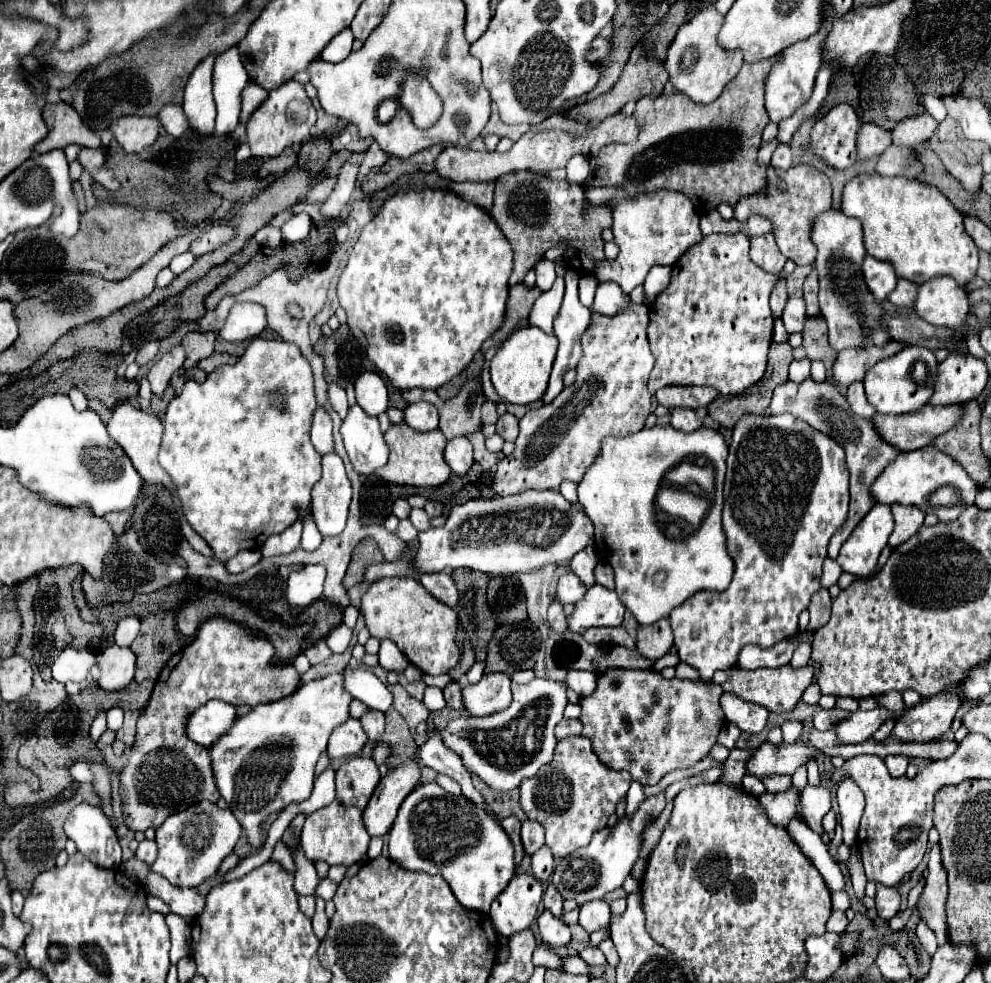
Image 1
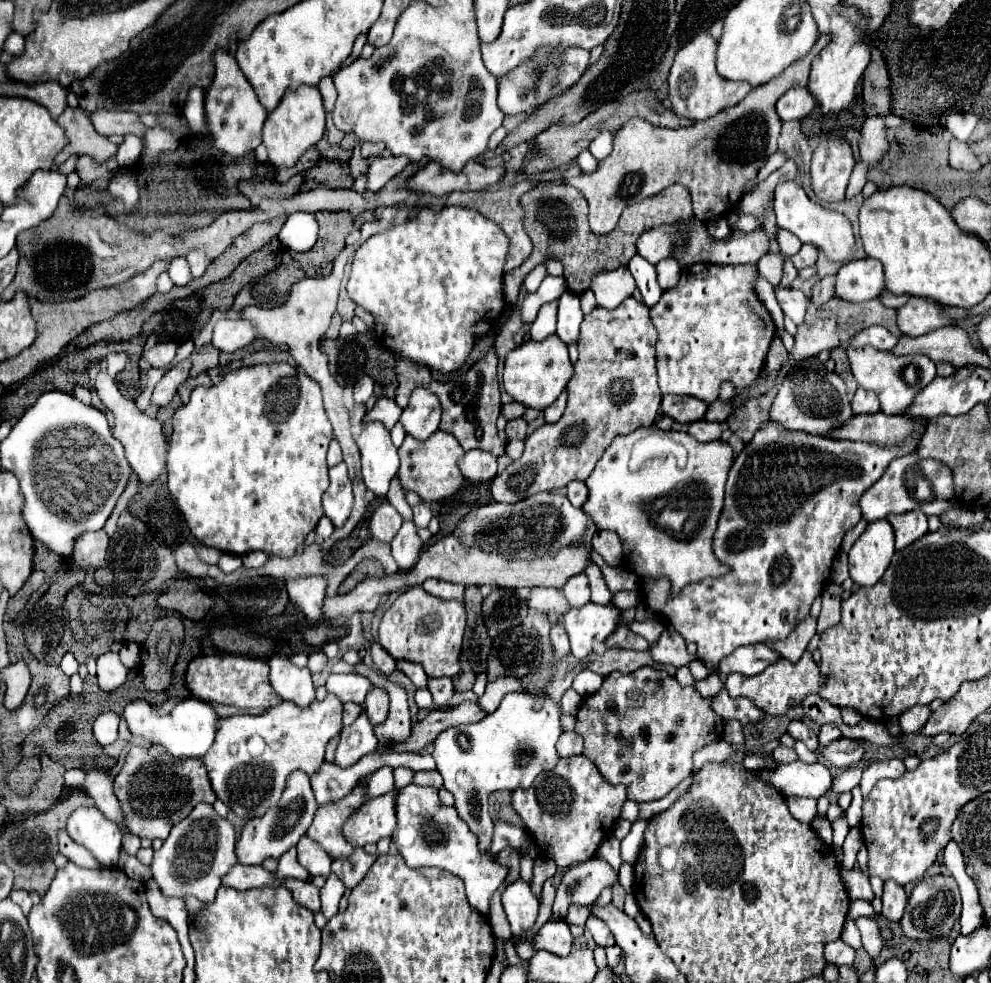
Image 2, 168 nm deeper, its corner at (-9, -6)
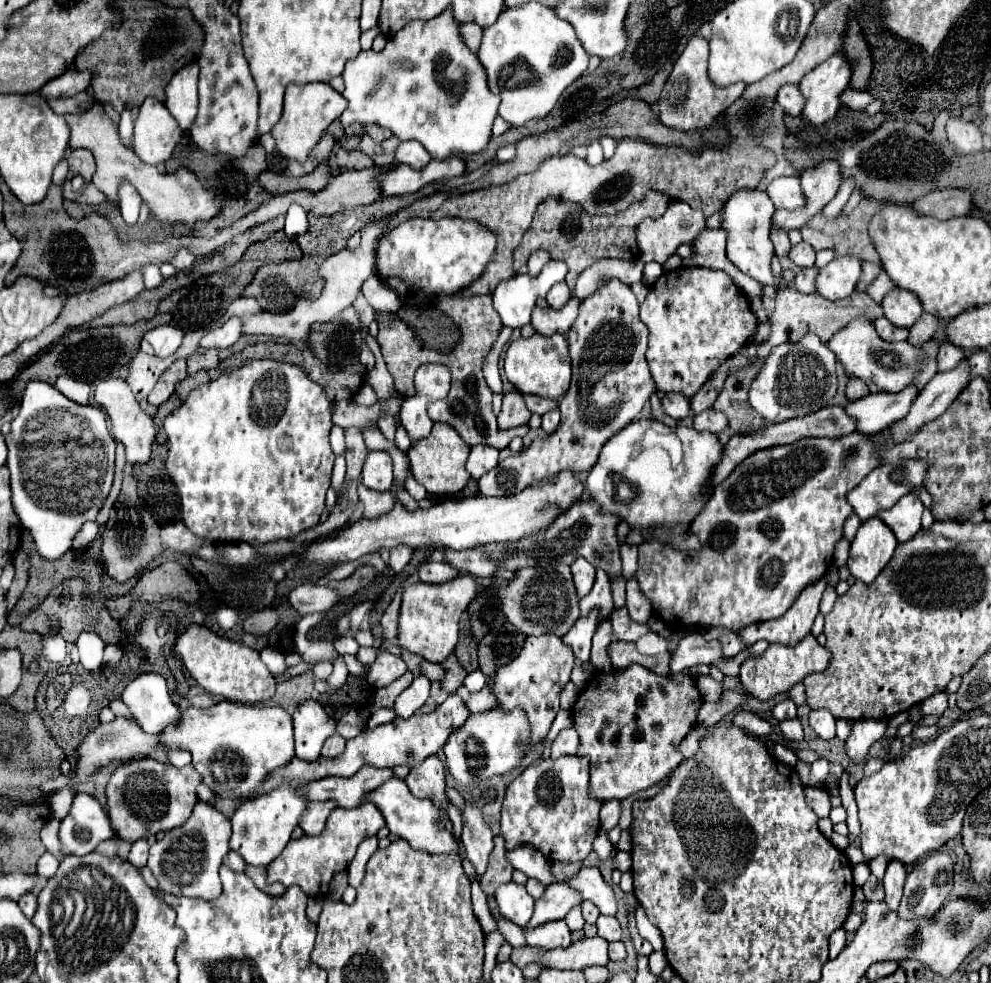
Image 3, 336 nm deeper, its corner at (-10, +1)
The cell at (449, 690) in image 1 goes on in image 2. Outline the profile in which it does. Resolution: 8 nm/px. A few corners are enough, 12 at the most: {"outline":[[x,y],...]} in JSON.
{"outline":[[429,678],[427,688],[437,706],[449,706],[451,678]]}

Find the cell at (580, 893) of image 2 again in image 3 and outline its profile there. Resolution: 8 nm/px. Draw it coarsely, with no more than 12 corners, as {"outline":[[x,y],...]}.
{"outline":[[566,883],[546,887],[526,927],[564,919],[582,903]]}

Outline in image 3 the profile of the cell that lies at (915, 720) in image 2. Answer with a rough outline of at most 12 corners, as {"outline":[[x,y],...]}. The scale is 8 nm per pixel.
{"outline":[[942,691],[914,709],[926,715],[944,715],[948,695]]}

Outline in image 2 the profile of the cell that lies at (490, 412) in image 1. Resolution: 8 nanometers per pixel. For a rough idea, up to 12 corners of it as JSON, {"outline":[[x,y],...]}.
{"outline":[[509,402],[503,406],[507,420],[521,418],[527,406],[521,402]]}

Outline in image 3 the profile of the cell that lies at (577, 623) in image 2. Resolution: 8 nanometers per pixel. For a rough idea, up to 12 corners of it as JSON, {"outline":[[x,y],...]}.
{"outline":[[598,609],[580,615],[562,637],[580,663],[590,659]]}

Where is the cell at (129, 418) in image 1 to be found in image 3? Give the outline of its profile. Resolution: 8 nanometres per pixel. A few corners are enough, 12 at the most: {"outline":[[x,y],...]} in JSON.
{"outline":[[100,381],[96,403],[130,463],[150,459],[156,427],[126,381]]}

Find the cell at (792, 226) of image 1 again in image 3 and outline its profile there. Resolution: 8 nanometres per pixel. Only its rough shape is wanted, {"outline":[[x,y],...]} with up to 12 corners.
{"outline":[[806,241],[792,247],[798,267],[814,267],[816,251]]}

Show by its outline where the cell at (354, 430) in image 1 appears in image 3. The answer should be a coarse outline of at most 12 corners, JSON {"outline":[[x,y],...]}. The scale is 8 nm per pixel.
{"outline":[[388,451],[366,455],[362,483],[376,491],[392,489]]}

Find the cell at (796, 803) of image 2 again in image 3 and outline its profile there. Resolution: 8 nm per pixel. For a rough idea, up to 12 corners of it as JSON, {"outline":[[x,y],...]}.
{"outline":[[806,787],[806,803],[818,817],[828,817],[828,791]]}

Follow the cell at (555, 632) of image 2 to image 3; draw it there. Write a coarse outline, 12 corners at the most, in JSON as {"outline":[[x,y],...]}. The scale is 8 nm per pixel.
{"outline":[[554,633],[526,639],[490,685],[544,739],[574,653]]}

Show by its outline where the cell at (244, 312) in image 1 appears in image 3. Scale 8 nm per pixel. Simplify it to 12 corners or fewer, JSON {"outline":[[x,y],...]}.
{"outline":[[238,317],[202,337],[200,347],[230,347],[242,335]]}

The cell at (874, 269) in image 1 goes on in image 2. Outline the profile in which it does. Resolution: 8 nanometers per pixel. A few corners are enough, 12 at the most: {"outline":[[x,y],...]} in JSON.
{"outline":[[875,258],[851,260],[835,276],[835,298],[863,302],[885,288]]}

